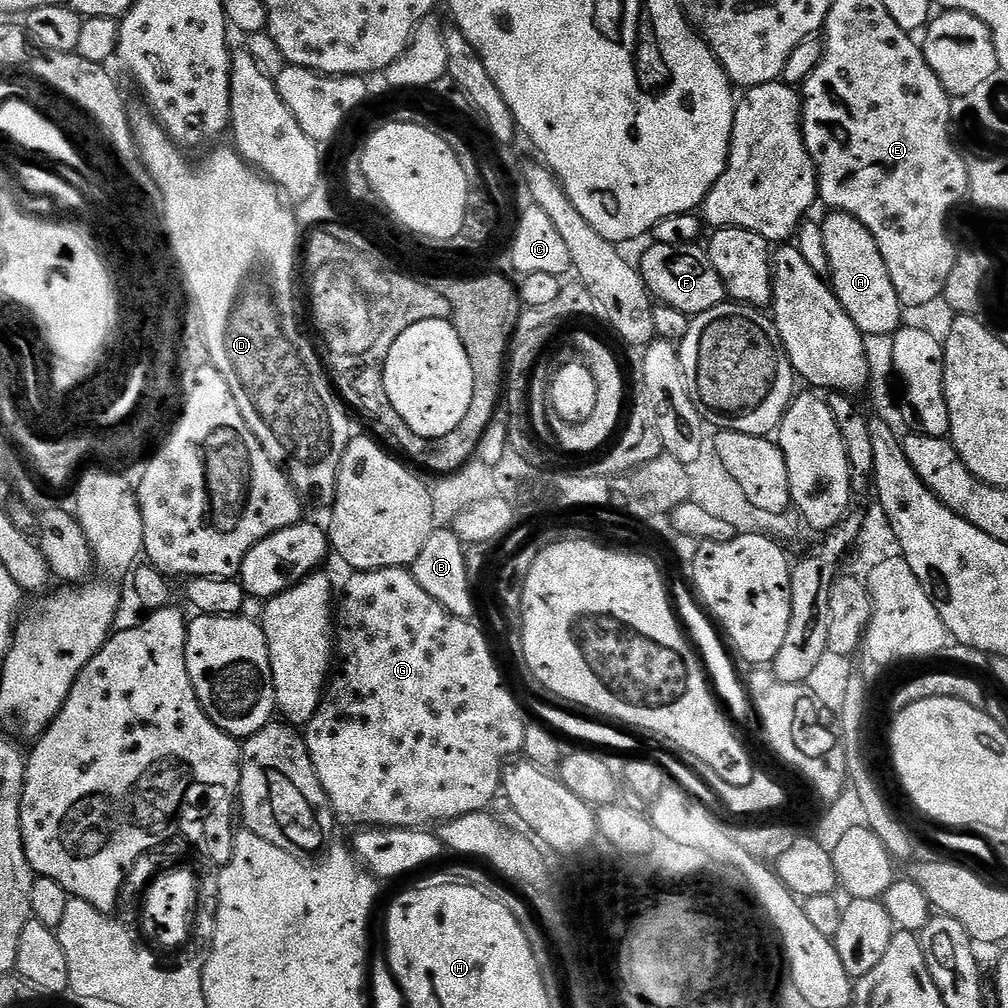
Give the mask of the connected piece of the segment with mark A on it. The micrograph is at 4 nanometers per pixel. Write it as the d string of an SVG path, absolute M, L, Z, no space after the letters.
M832 210L827 215L820 229L822 239L826 241L826 258L830 258L830 287L842 310L850 314L850 322L854 322L865 336L893 335L902 324L902 305L898 290L894 290L894 282L890 282L882 250L878 250L878 242L874 242L874 234L870 234L870 230L850 214Z

